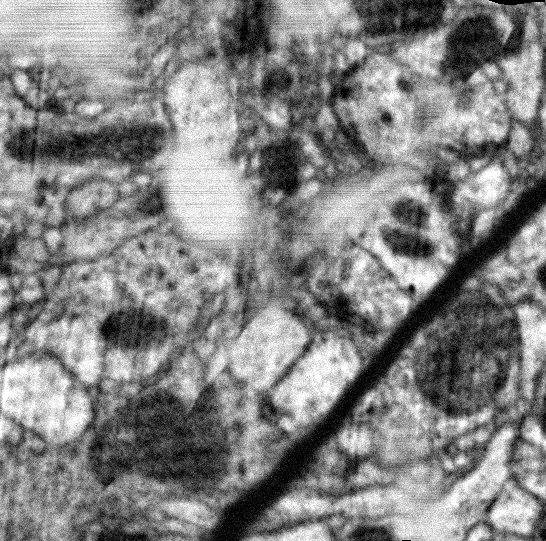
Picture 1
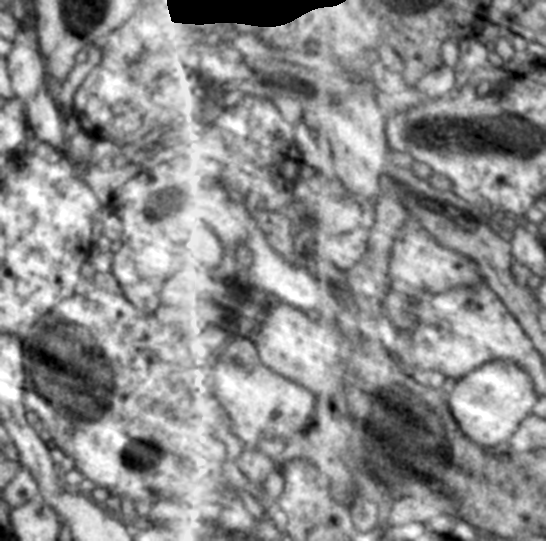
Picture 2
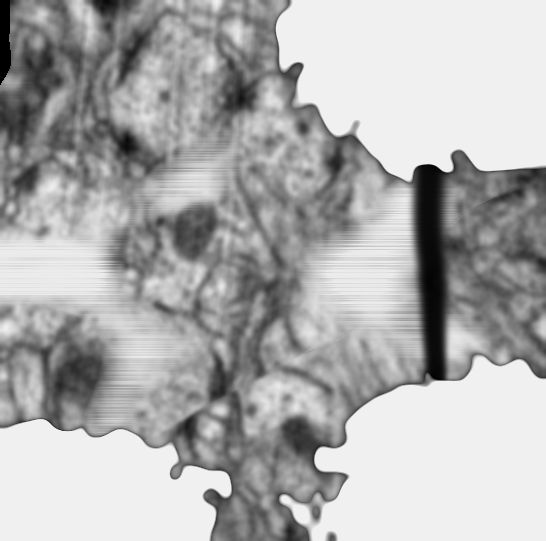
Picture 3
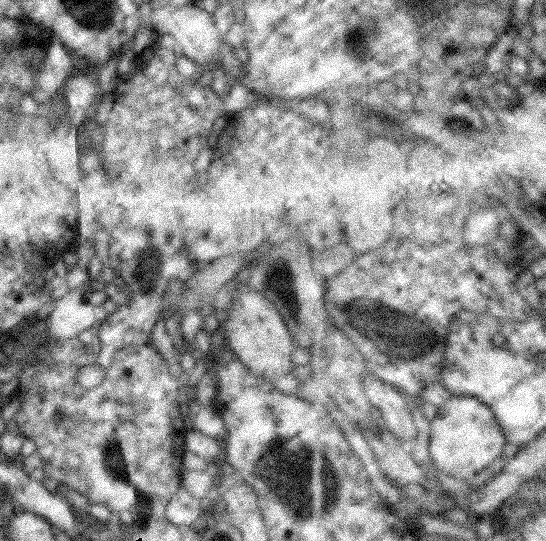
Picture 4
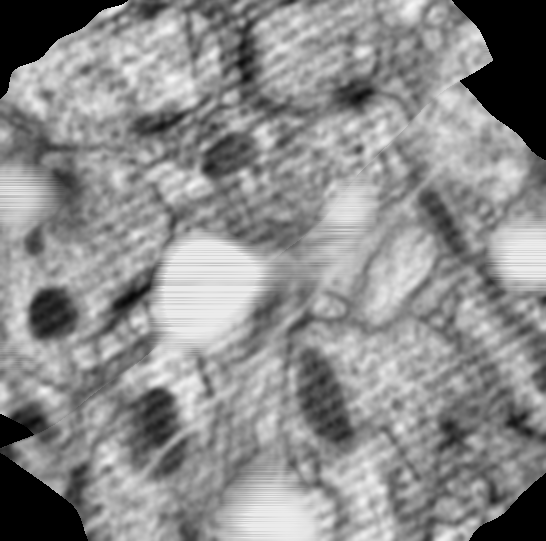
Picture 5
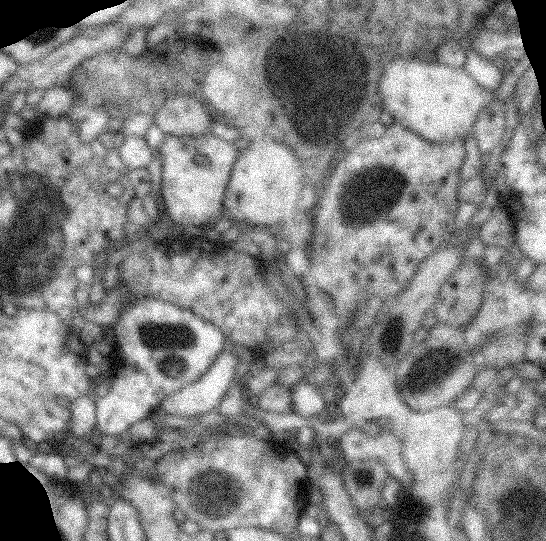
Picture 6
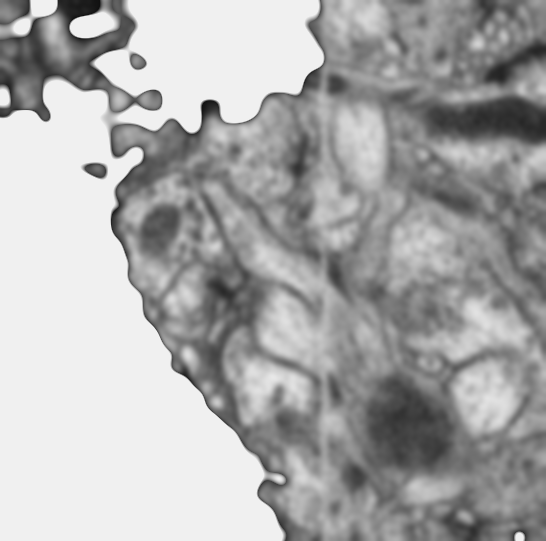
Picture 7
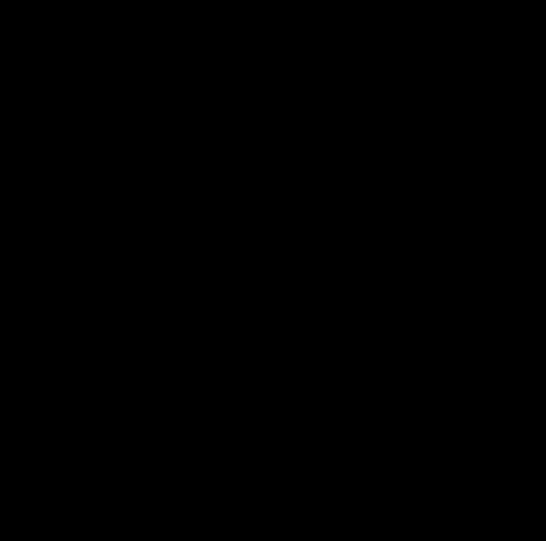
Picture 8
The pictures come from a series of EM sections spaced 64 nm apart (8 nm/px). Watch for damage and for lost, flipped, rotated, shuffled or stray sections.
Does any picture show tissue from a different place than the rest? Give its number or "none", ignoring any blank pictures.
none

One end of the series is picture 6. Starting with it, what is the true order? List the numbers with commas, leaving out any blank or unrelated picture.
6, 1, 2, 7, 3, 5, 4

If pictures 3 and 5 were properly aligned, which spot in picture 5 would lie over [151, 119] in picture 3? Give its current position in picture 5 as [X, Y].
[281, 49]

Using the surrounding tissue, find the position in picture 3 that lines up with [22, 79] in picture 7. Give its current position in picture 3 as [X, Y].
[49, 71]

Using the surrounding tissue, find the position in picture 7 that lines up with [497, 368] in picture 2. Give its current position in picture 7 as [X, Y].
[497, 354]

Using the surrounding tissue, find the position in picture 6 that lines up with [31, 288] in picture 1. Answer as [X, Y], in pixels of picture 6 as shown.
[478, 193]

